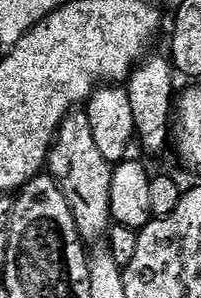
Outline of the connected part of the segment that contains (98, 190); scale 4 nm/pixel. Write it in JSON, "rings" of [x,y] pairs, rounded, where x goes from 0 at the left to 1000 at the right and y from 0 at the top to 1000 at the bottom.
{"rings":[[[373,369],[313,399],[308,423],[269,460],[269,487],[249,497],[239,584],[289,611],[294,634],[318,648],[413,819],[453,822],[448,815],[488,815],[502,802],[512,812],[557,758],[547,651],[567,560],[517,540],[517,523],[498,517],[478,470],[458,460],[458,419],[438,419],[423,369]]]}

